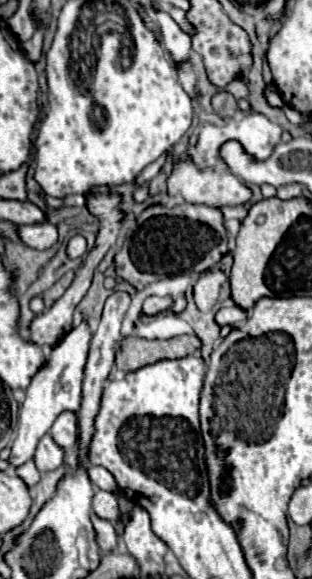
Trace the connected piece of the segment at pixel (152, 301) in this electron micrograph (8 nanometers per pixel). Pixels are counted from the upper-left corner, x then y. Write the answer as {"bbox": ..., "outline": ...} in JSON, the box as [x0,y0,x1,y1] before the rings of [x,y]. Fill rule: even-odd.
{"bbox":[142,296,172,314],"outline":[[[150,296],[150,298],[146,298],[146,302],[142,306],[142,312],[144,314],[158,314],[158,312],[170,308],[170,306],[172,306],[172,298],[170,296],[164,296],[164,298]]]}

